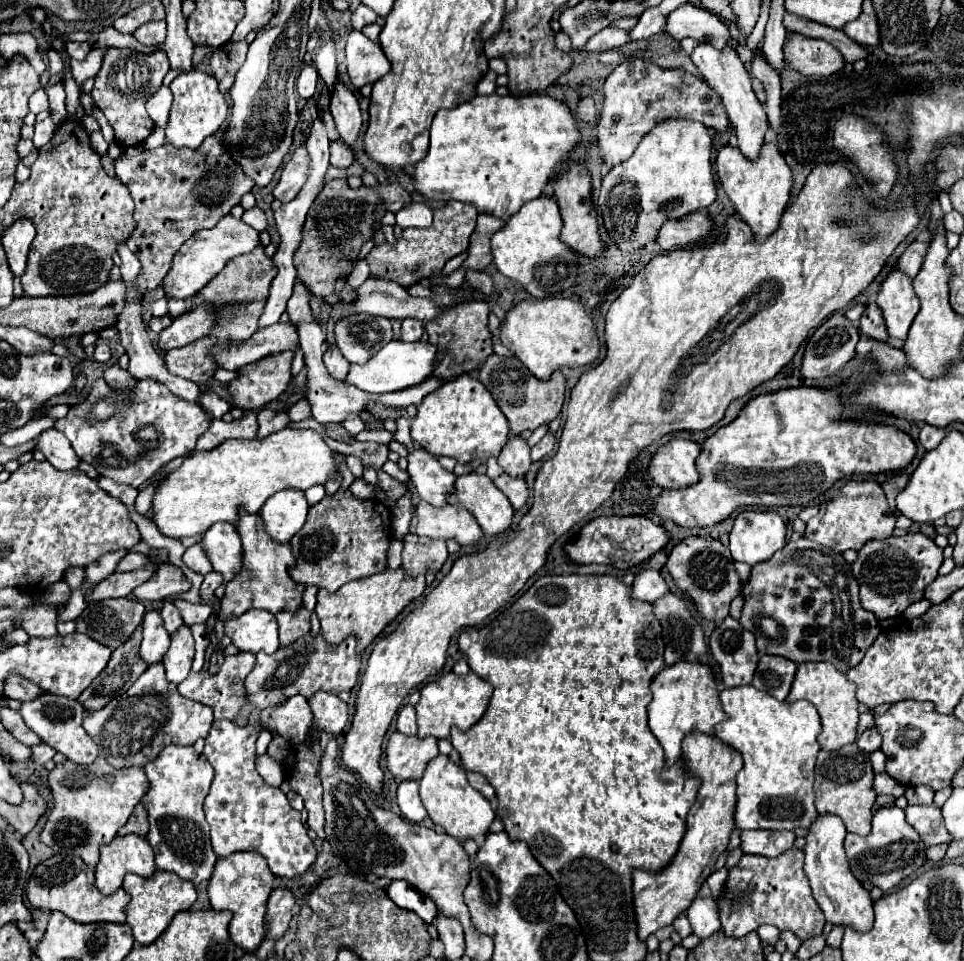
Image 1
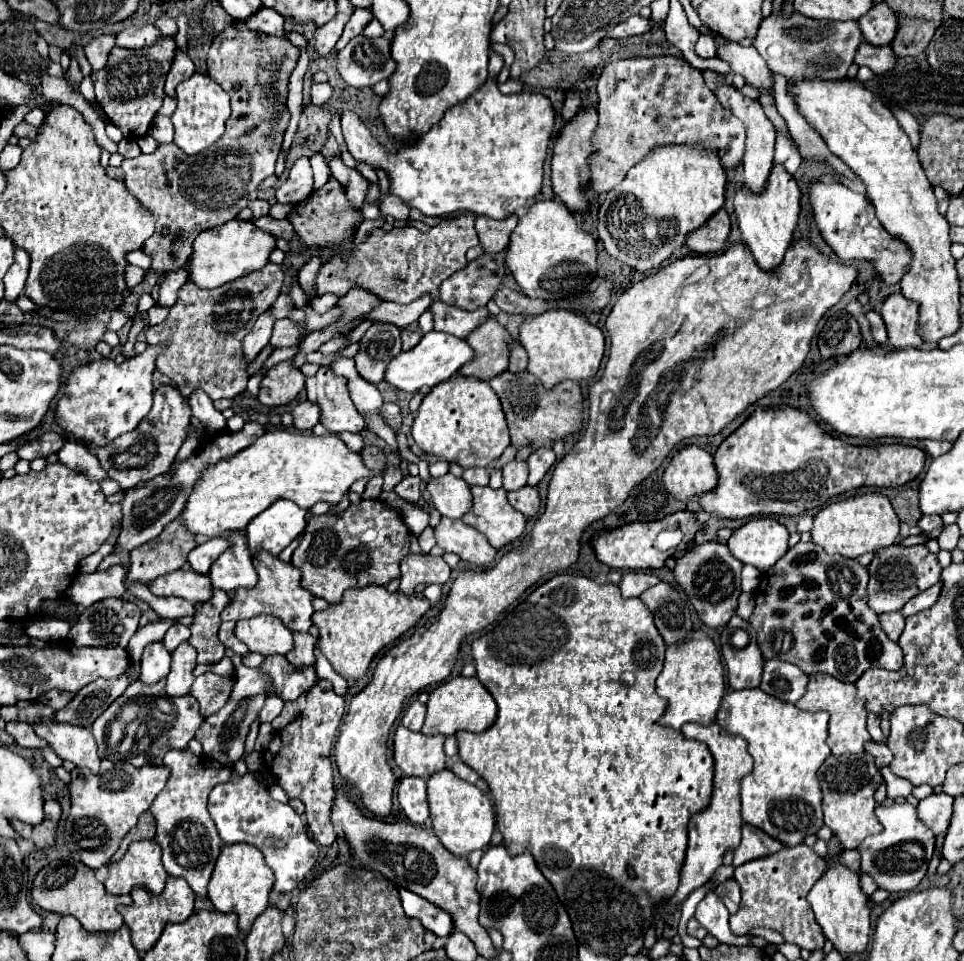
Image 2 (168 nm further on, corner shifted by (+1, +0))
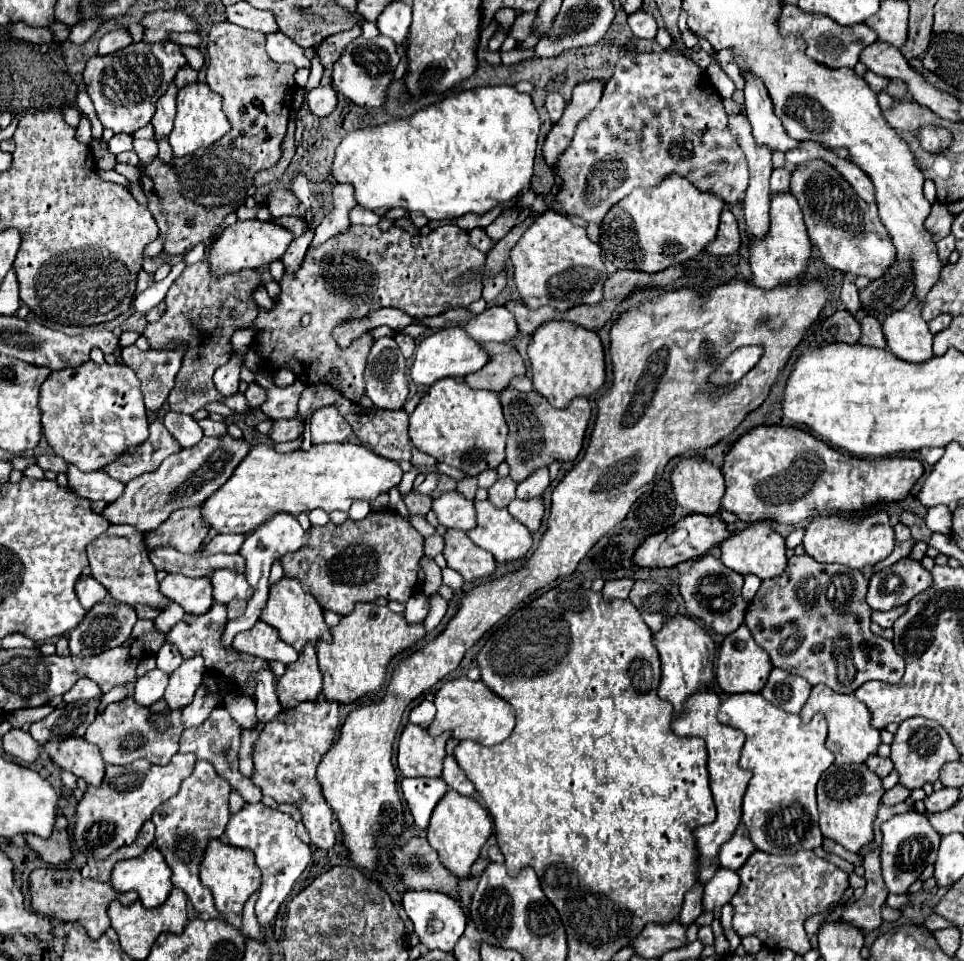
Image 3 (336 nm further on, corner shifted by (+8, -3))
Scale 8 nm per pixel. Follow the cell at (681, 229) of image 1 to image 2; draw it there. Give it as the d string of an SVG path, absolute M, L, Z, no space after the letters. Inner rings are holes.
M720 209L700 231L694 231L686 239L686 247L700 255L710 255L722 251L730 237L730 217L726 209Z

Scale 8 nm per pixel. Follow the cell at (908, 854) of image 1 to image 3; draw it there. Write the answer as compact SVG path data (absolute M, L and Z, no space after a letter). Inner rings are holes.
M917 812L893 816L891 820L881 824L881 832L883 832L883 842L881 842L883 880L891 894L905 894L909 886L921 876L923 868L935 862L939 848L939 834L933 830L927 818Z

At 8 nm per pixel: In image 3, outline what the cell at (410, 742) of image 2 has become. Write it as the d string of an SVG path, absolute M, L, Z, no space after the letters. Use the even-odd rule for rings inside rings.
M407 724L399 736L397 752L397 766L401 776L441 776L445 742L449 738L449 734L431 736L427 730L415 724Z

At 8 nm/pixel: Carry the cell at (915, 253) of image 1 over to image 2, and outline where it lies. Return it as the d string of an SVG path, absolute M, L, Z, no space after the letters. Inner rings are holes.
M816 181L808 187L808 199L814 213L814 221L822 239L834 249L842 261L870 261L874 271L884 283L898 283L908 269L908 247L898 239L892 239L888 231L876 219L870 199L862 193L852 191L842 183Z

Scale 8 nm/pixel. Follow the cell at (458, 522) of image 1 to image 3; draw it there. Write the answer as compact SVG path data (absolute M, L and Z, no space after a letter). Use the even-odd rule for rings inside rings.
M447 530L443 540L445 540L443 556L447 560L447 566L457 570L467 582L493 574L495 558L487 550L477 548L467 538L465 532L461 532L461 530Z

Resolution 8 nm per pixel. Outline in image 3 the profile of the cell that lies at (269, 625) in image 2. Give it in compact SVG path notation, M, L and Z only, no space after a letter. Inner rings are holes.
M257 622L257 626L253 626L251 630L237 634L233 646L237 646L237 650L245 654L259 656L263 660L279 660L283 664L291 664L297 660L297 652L279 638L273 626L265 622Z

